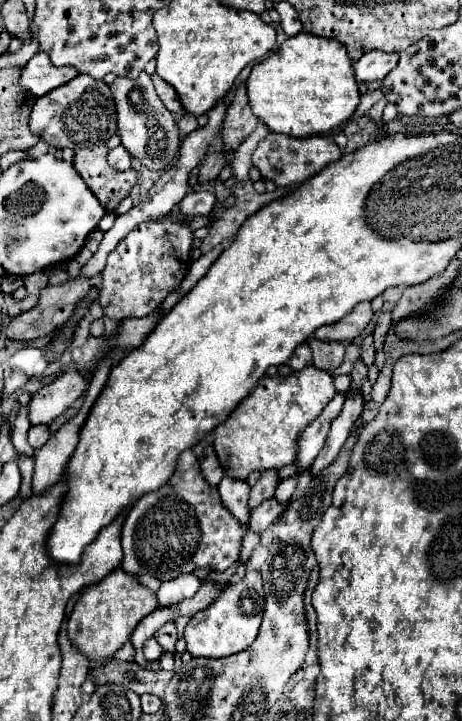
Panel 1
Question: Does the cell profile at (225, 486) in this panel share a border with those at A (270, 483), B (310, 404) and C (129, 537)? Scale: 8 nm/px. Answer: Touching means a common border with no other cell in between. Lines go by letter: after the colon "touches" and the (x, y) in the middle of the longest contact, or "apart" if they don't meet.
A: touches (248, 500)
B: touches (234, 478)
C: touches (226, 507)

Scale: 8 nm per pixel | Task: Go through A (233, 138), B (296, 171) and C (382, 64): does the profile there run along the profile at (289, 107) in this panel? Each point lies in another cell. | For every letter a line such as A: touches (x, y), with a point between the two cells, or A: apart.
A: touches (249, 104)
B: touches (292, 136)
C: touches (354, 72)

